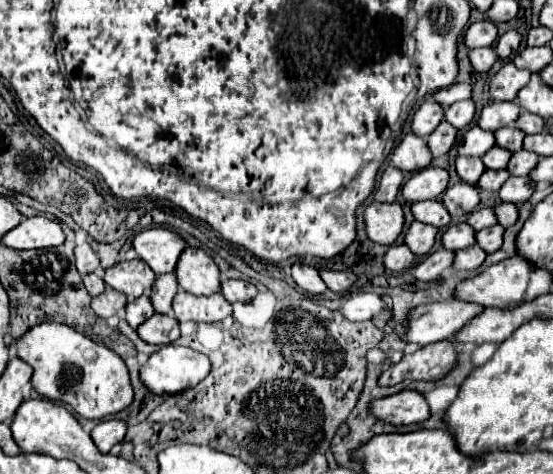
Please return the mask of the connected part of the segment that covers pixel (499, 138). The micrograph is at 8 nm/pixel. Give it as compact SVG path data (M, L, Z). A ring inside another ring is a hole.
M503 127L503 129L497 129L495 133L495 141L497 141L497 147L503 147L511 153L519 151L521 149L521 139L525 137L523 131L517 131L515 127Z

